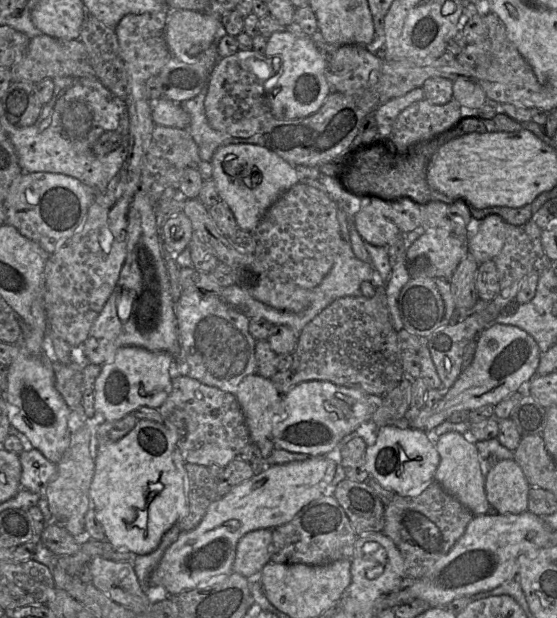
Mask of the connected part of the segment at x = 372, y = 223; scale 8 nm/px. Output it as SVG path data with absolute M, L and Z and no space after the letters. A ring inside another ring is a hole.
M362 195L361 208L354 215L357 232L364 242L386 247L401 233L397 226L385 217L385 202Z

